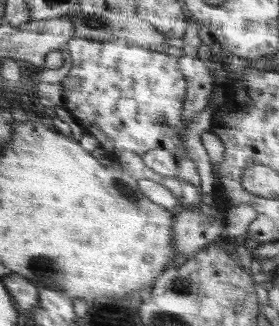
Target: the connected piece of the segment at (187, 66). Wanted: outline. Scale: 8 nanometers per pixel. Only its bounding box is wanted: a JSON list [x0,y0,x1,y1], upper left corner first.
[180,51,217,120]

